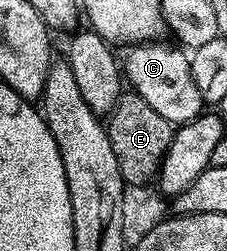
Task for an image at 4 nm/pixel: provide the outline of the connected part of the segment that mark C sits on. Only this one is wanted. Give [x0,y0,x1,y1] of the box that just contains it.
[120,42,204,126]

